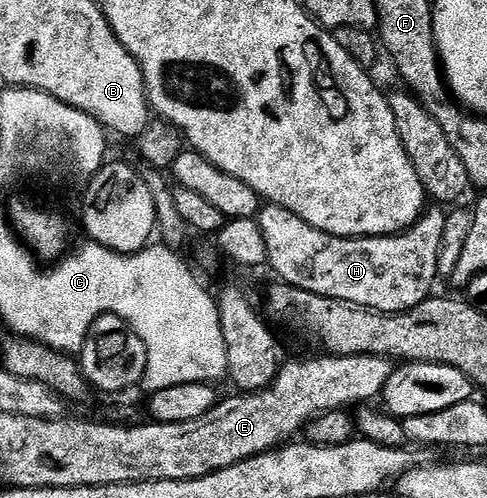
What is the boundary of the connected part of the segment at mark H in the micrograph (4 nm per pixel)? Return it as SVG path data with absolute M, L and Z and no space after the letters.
M266 203L255 219L267 244L268 267L273 267L276 279L290 284L300 292L326 296L332 300L355 302L377 312L406 312L430 299L433 283L439 280L439 242L443 242L443 226L447 212L441 206L429 206L421 217L403 232L393 236L332 236L291 214L278 204Z

